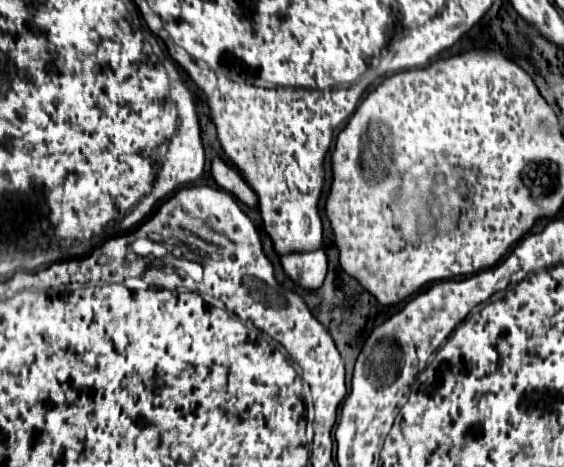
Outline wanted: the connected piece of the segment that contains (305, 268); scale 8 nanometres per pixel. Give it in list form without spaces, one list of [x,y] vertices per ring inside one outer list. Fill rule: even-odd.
[[[316,249],[310,253],[290,253],[280,259],[284,273],[302,289],[316,291],[326,277],[326,253]]]

